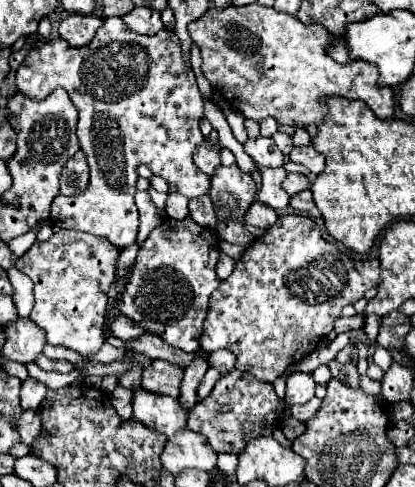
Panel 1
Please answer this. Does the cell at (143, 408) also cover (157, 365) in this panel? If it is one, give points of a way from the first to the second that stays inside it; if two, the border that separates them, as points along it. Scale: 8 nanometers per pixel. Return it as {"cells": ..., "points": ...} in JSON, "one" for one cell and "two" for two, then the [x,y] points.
{"cells":"two","points":[[142,389],[147,390],[152,394],[171,396],[172,398],[177,399]]}

